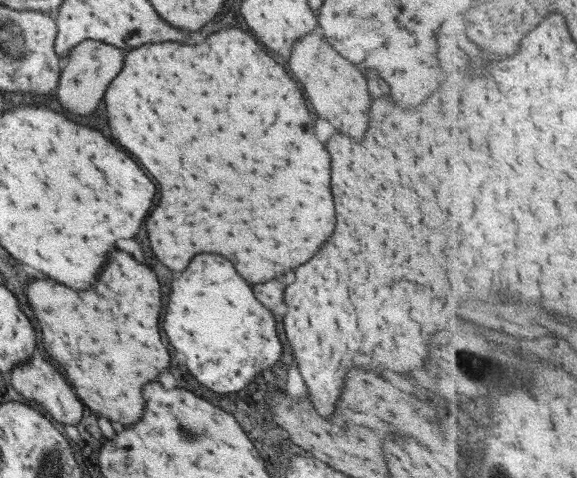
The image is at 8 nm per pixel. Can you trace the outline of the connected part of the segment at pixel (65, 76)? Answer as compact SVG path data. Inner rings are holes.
M93 39L79 43L76 48L70 50L61 71L58 99L62 107L76 115L90 115L98 107L98 101L108 89L110 81L122 71L122 65L124 65L124 51Z

